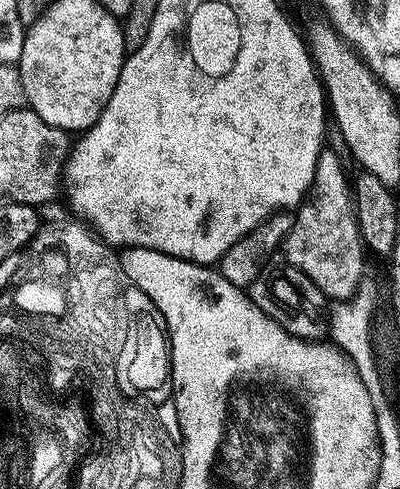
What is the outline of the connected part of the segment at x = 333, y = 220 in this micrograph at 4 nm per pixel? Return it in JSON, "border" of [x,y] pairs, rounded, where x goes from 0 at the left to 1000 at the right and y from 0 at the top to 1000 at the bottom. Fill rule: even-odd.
{"border":[[[815,301],[798,317],[783,380],[750,413],[753,429],[740,429],[735,464],[708,495],[708,517],[710,532],[758,554],[825,618],[855,620],[908,581],[918,511],[903,497],[893,440],[883,434],[875,364],[863,364],[863,346],[828,305]]]}

